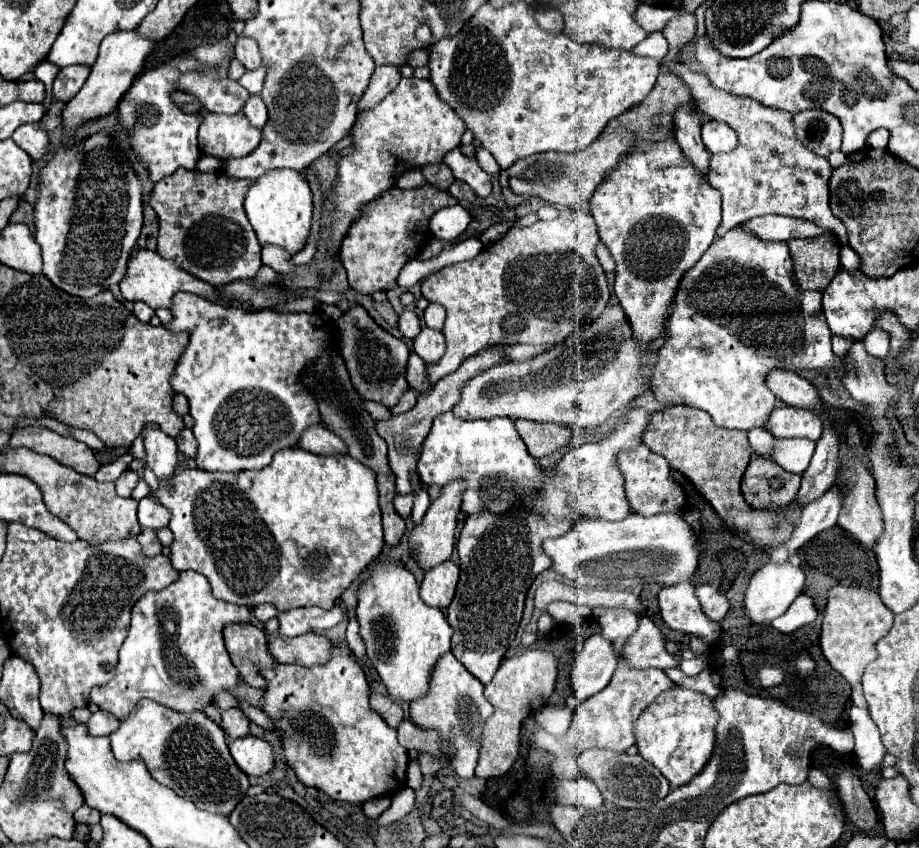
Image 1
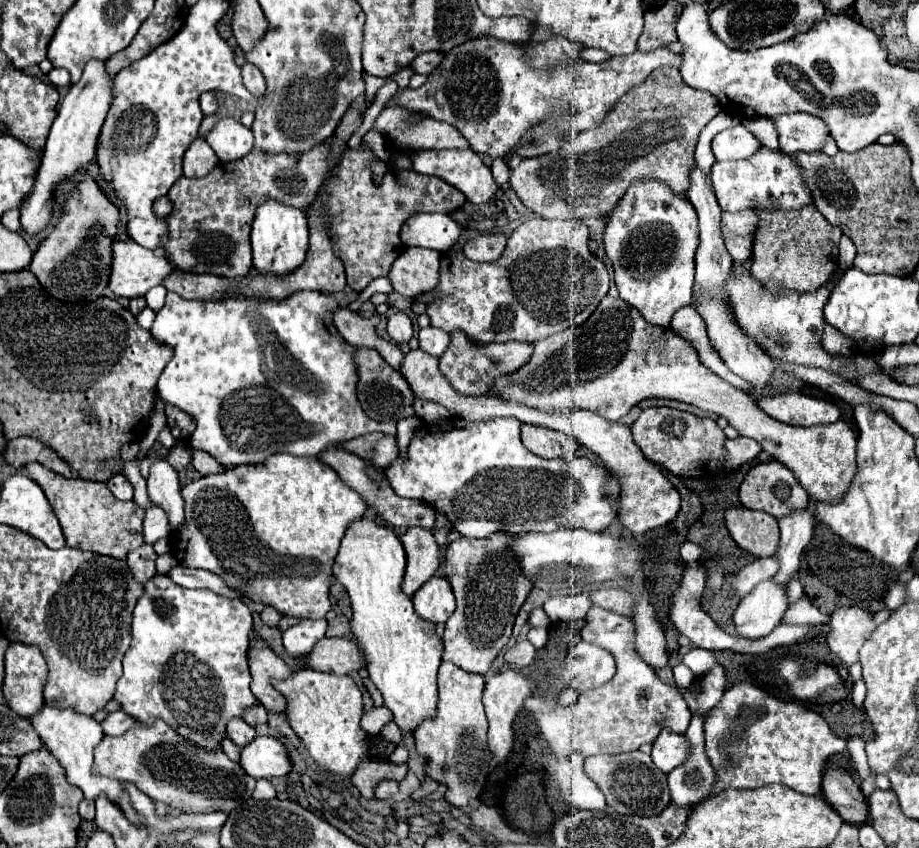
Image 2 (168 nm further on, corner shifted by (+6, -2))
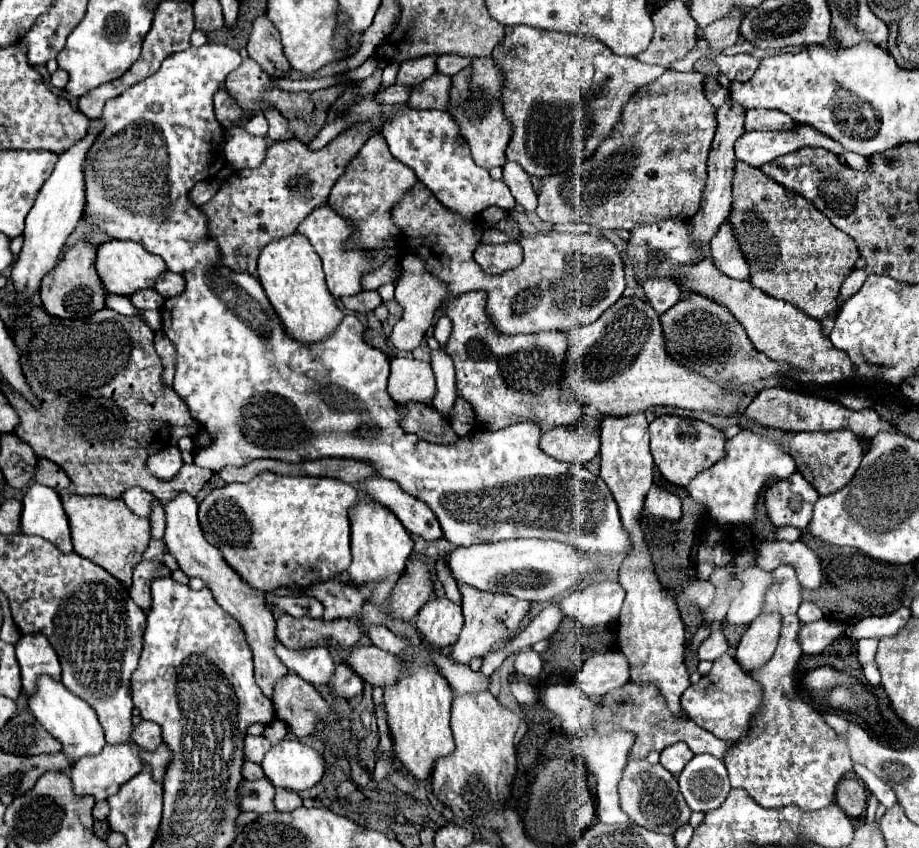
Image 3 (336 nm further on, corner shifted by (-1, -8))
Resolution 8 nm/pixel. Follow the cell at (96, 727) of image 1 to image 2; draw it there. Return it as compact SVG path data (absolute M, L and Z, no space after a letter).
M111 712L107 714L107 718L101 722L101 728L107 736L121 736L125 730L129 730L129 726L133 726L135 720L129 718L125 712Z

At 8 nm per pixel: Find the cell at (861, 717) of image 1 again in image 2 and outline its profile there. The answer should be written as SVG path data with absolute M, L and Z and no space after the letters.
M863 679L858 680L853 686L851 691L851 700L856 707L862 707L865 696L866 686Z

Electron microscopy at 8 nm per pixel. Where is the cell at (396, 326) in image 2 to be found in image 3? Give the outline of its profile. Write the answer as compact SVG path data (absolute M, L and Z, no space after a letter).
M406 254L402 258L402 278L398 280L398 284L395 284L394 297L404 308L404 316L400 318L400 322L394 326L394 330L390 334L390 342L394 348L404 350L404 352L412 352L422 342L426 330L432 324L436 308L446 298L446 292L448 290L444 288L444 284L440 284L440 280L432 278L432 274L426 272L424 262L416 254Z

